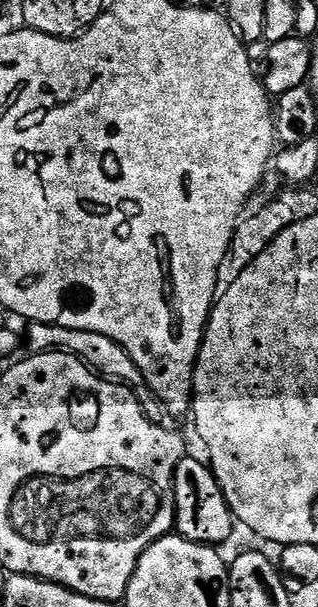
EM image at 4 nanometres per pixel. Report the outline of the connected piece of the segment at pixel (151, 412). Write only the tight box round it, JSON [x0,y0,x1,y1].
[26,323,170,425]

